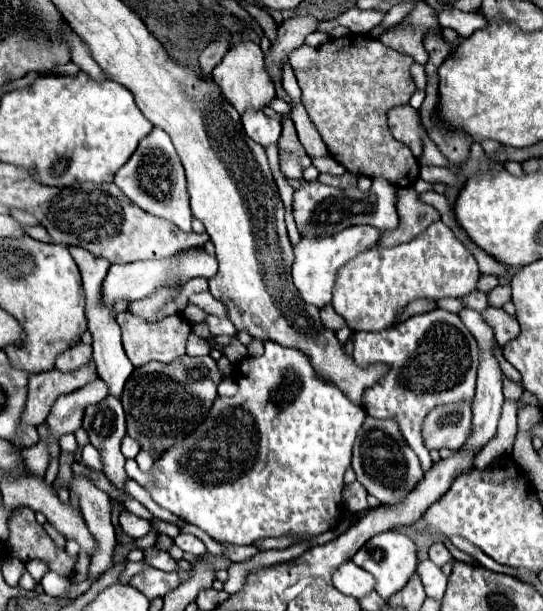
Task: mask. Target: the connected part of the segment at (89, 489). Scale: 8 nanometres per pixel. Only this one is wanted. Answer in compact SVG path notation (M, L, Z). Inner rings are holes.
M74 476L72 492L80 498L80 508L84 522L88 524L88 530L92 532L96 540L96 552L90 556L88 566L88 578L98 580L106 570L112 568L112 548L116 546L116 534L114 526L110 522L110 496L102 490L98 490L88 478Z

